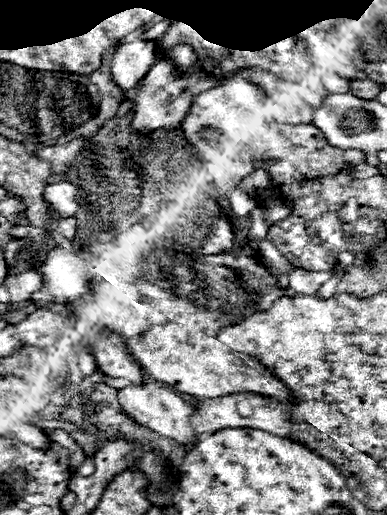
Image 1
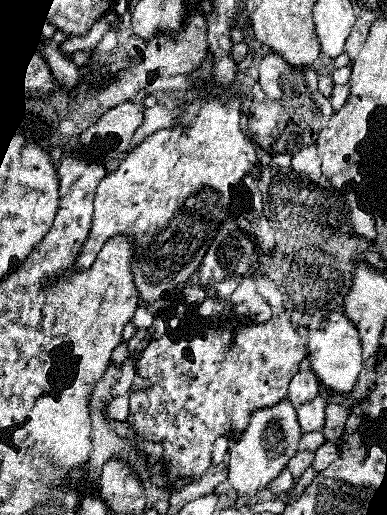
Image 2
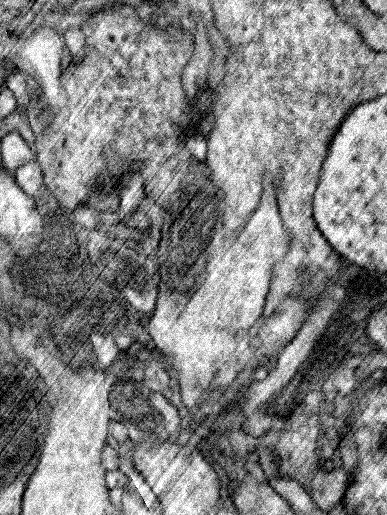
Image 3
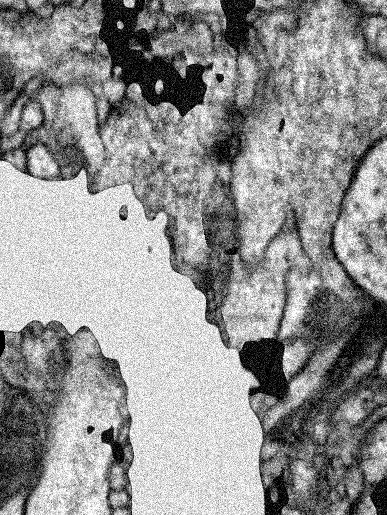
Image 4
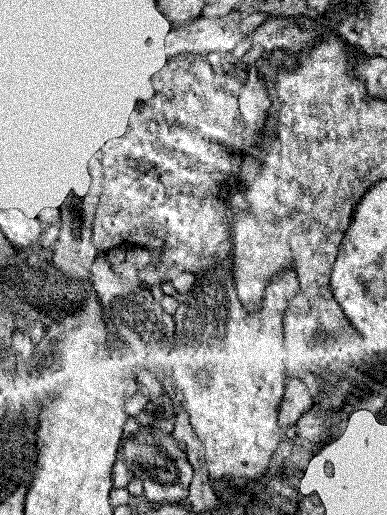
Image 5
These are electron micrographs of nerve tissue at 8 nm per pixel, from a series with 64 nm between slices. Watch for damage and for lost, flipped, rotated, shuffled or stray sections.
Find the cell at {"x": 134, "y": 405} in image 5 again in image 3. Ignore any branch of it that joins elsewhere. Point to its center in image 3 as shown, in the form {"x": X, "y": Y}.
{"x": 107, "y": 347}

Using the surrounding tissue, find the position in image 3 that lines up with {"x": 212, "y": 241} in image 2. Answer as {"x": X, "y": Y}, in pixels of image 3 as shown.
{"x": 159, "y": 241}

